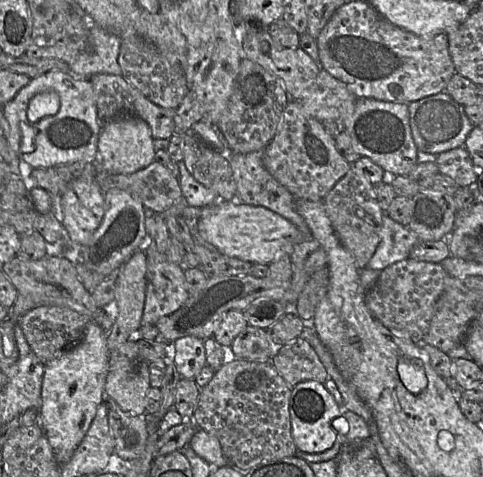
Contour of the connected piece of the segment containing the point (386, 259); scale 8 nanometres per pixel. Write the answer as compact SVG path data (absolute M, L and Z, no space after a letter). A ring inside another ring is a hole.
M383 214L379 244L366 267L382 271L392 264L409 258L419 238L408 227Z

